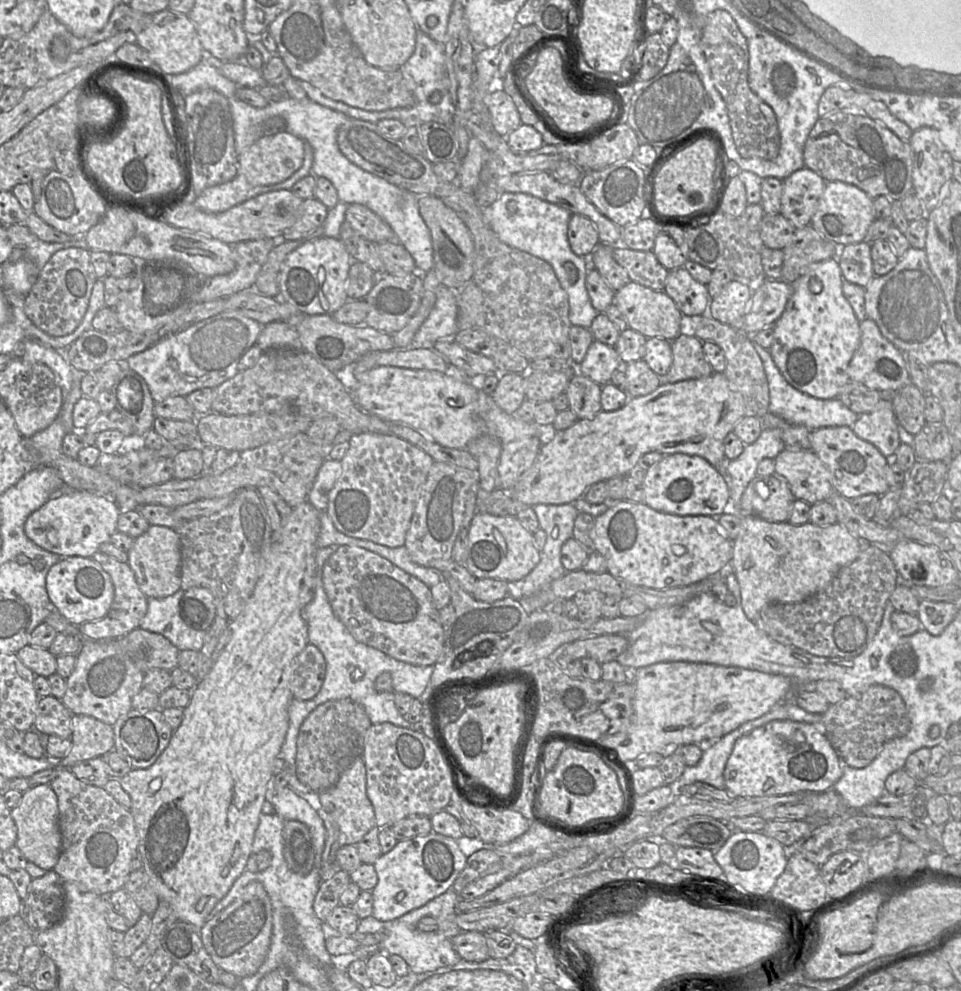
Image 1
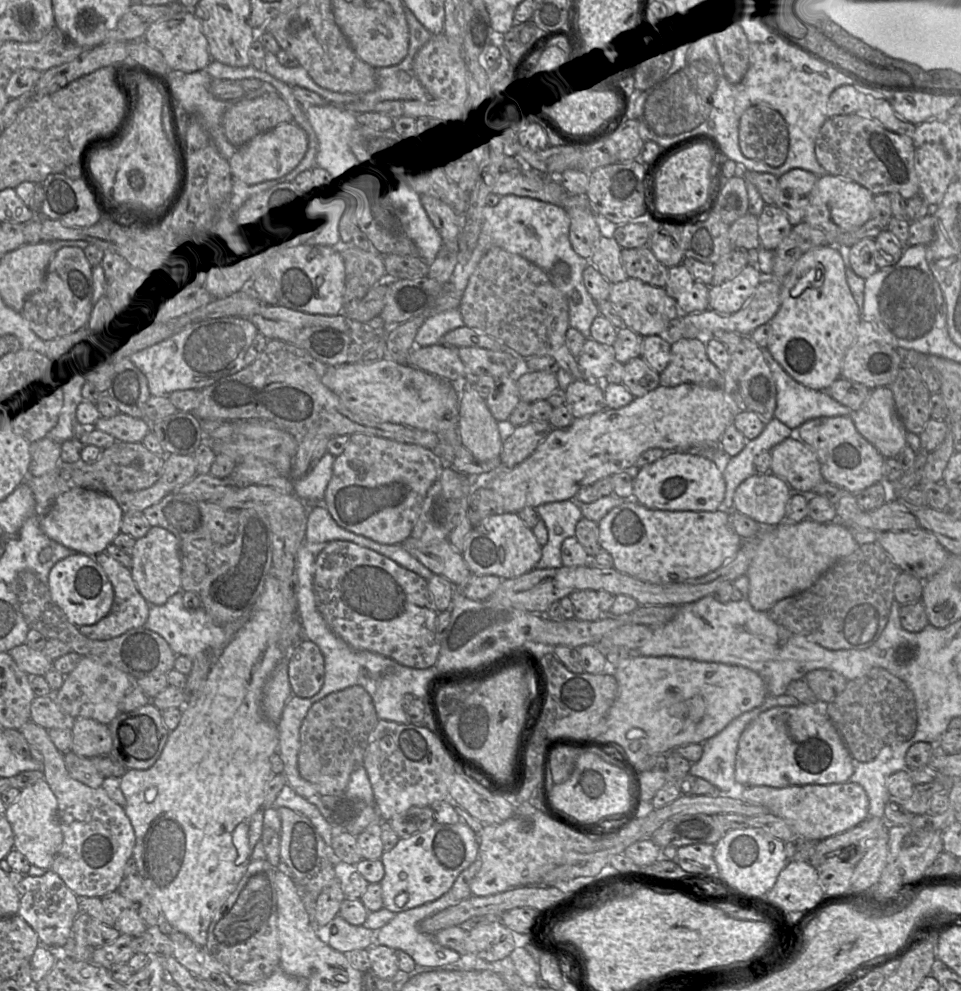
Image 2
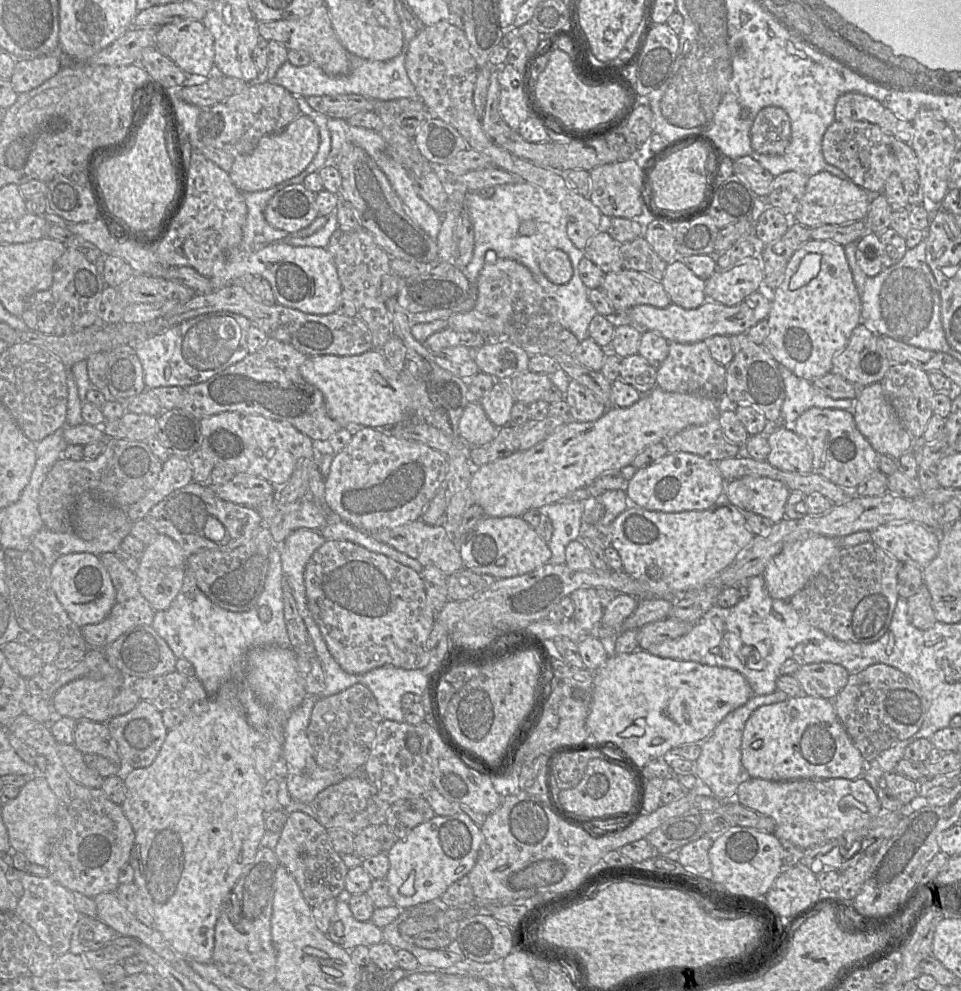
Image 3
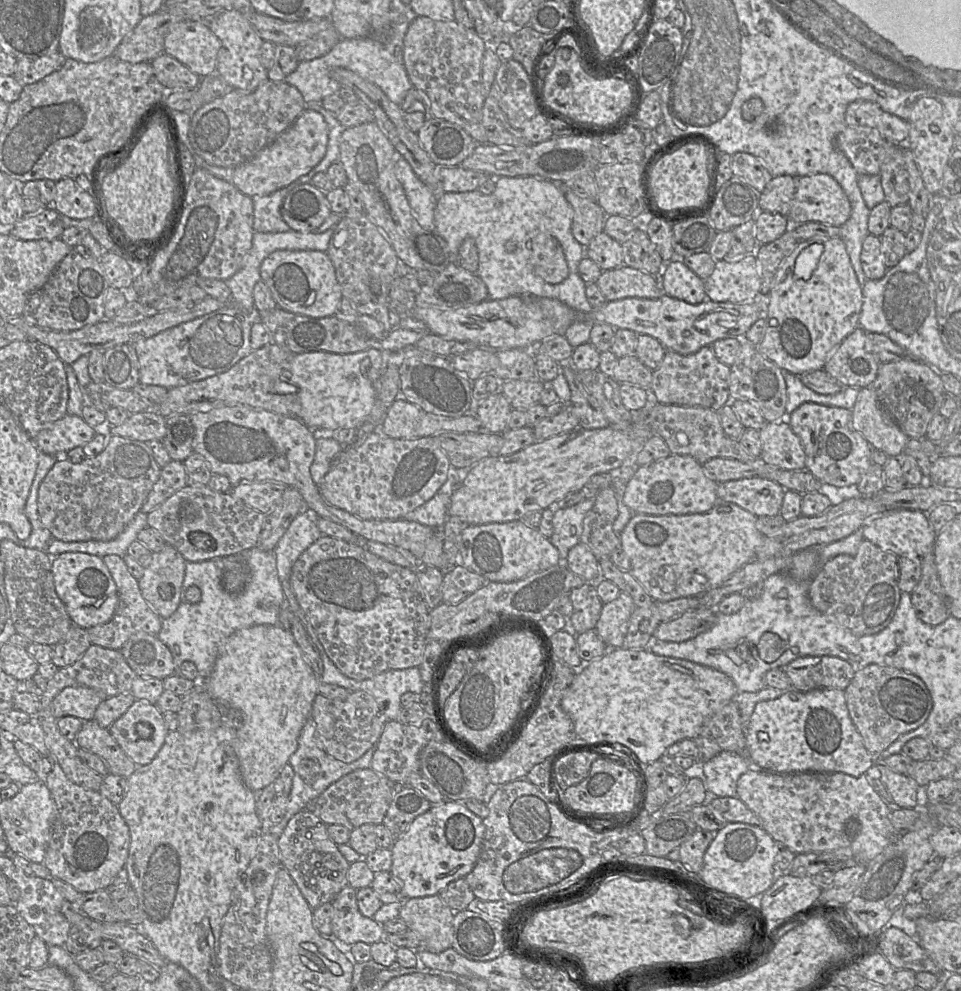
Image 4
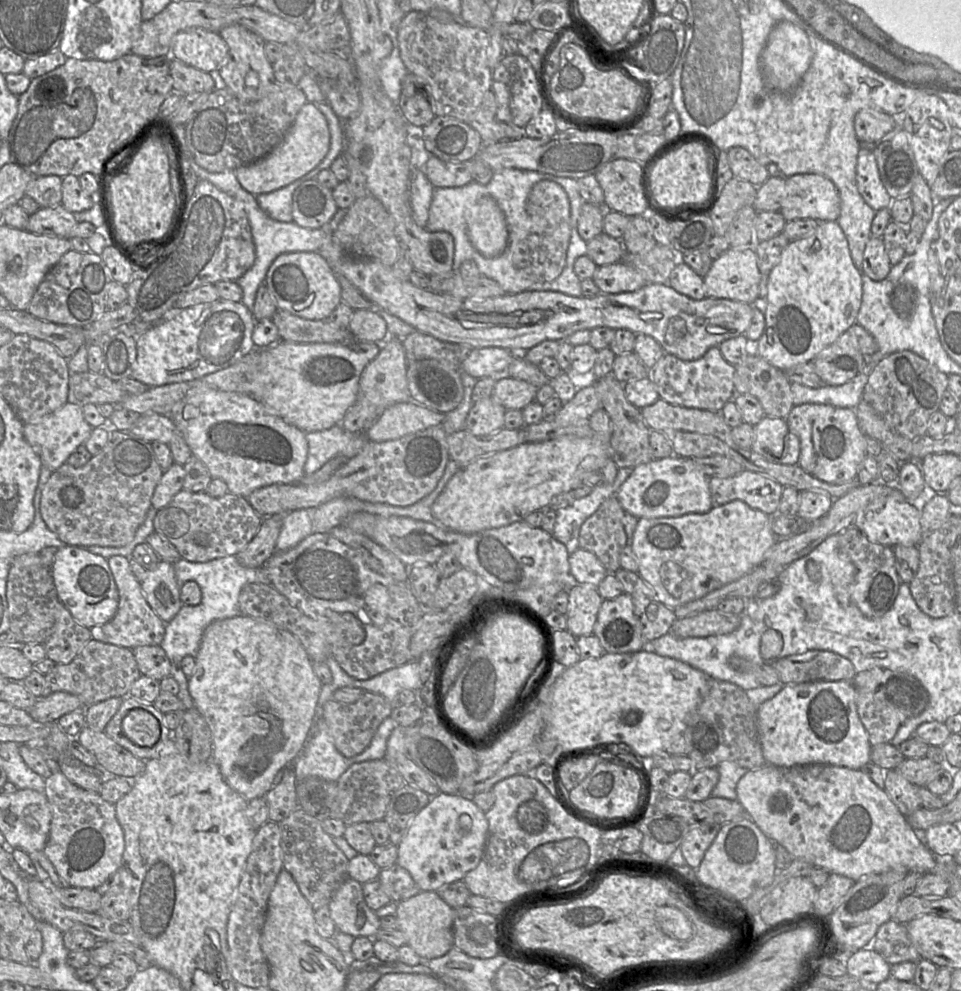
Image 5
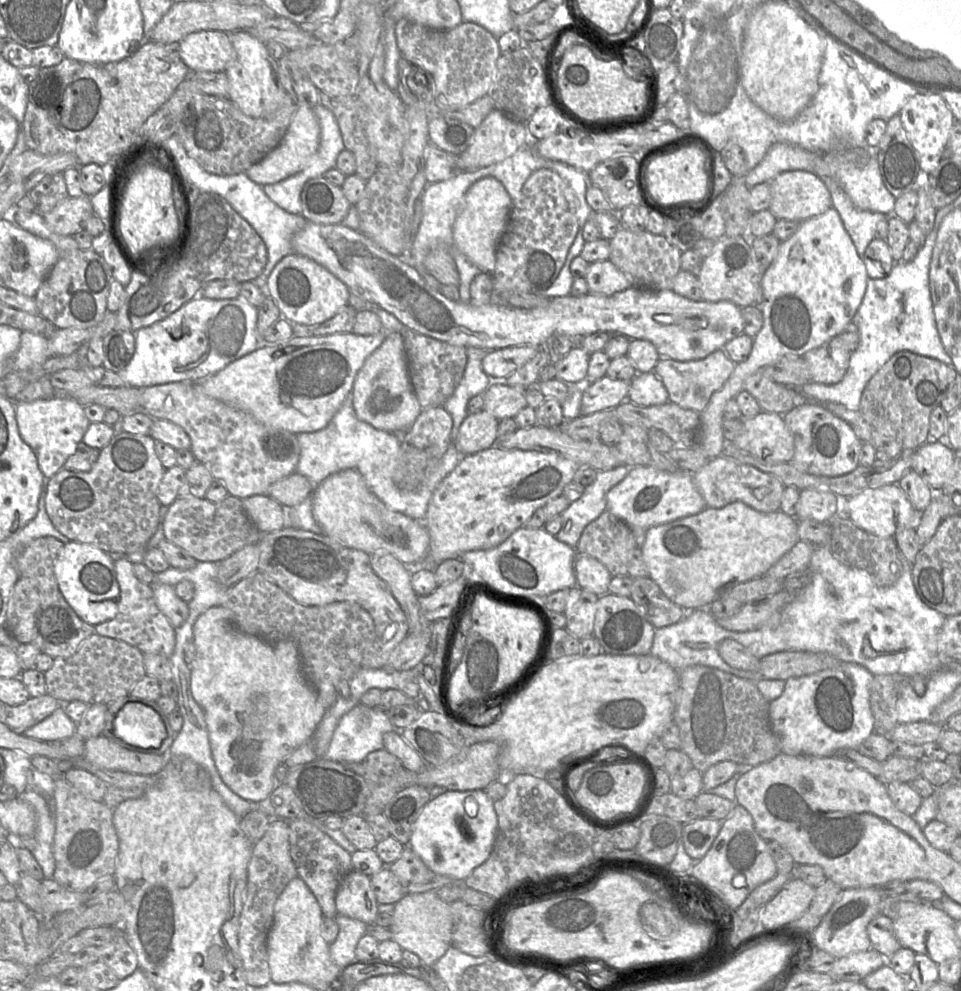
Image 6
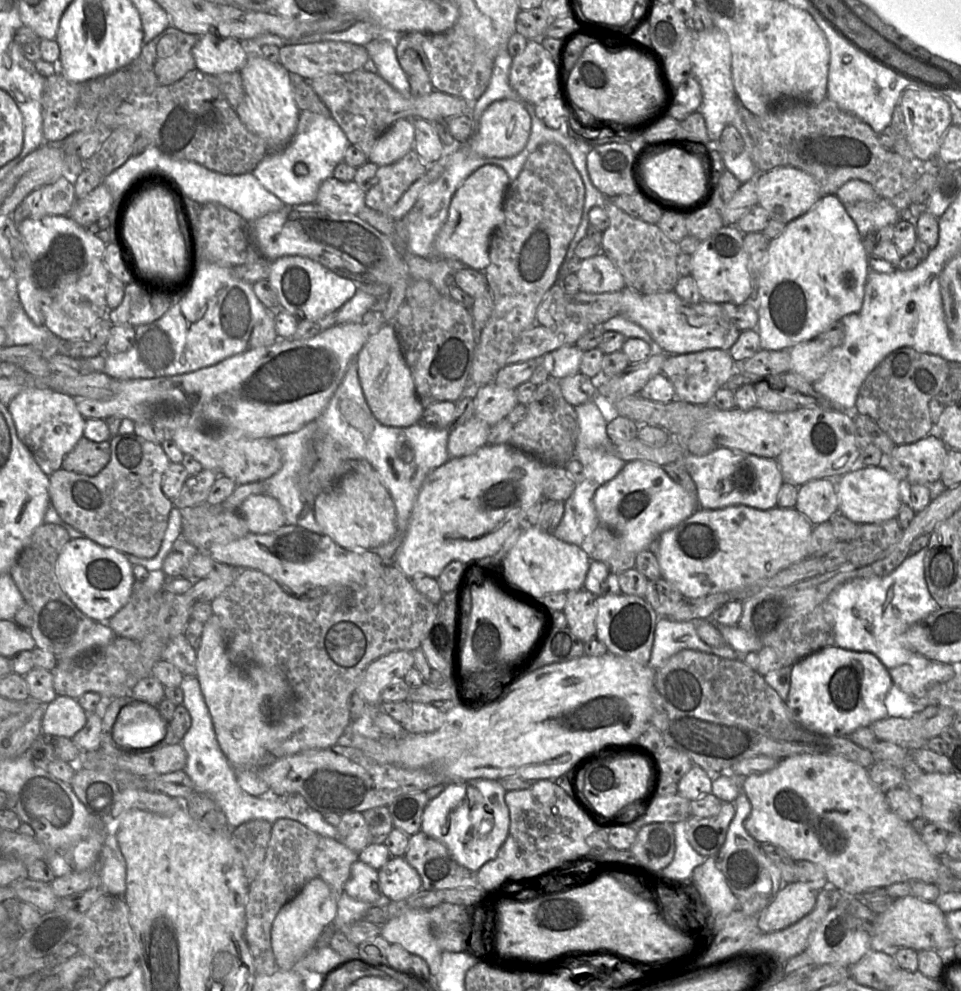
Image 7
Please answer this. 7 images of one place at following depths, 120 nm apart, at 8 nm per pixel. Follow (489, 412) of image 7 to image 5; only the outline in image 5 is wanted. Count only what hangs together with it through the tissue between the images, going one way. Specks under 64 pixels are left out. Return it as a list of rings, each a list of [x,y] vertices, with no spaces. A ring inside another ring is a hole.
[[[512,377],[497,379],[492,398],[506,410],[523,410],[535,401],[537,387]]]

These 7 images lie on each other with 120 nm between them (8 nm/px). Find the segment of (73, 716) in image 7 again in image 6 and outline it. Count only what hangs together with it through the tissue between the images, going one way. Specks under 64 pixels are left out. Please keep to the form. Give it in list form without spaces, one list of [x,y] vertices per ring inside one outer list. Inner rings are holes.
[[[64,707],[57,708],[51,715],[28,728],[23,735],[44,742],[55,742],[76,734],[77,724],[66,714]]]

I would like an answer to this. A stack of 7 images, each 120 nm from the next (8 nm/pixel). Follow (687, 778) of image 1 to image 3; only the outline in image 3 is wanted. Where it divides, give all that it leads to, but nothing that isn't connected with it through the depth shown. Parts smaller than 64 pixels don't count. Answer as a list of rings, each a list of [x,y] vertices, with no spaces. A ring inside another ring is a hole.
[[[753,699],[745,708],[724,718],[701,744],[701,753],[694,762],[694,773],[721,801],[736,799],[738,785],[749,778],[741,764],[741,741],[746,721],[761,704],[761,701]]]

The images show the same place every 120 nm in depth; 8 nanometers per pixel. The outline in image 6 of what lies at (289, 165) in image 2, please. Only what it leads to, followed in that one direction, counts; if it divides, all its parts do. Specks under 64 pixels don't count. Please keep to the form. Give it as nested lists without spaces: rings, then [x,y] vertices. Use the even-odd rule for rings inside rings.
[[[298,105],[287,132],[280,144],[265,158],[254,164],[245,173],[260,186],[275,184],[302,171],[315,155],[320,143],[321,128],[318,119],[309,105]]]

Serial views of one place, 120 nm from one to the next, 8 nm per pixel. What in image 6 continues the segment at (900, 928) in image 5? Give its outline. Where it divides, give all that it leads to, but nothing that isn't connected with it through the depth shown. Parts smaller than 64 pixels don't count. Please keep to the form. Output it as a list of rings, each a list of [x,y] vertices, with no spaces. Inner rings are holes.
[[[880,913],[868,924],[867,933],[871,941],[871,948],[882,954],[886,959],[885,965],[889,965],[891,956],[902,947],[894,933],[894,920]]]

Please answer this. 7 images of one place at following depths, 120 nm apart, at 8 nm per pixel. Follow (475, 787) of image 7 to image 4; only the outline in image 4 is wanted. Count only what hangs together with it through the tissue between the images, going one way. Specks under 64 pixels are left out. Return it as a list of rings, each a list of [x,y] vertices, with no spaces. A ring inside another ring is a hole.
[[[455,801],[434,804],[429,811],[418,816],[391,848],[390,872],[400,882],[404,897],[410,899],[438,895],[450,882],[465,878],[473,870],[479,858],[484,835],[483,820]]]

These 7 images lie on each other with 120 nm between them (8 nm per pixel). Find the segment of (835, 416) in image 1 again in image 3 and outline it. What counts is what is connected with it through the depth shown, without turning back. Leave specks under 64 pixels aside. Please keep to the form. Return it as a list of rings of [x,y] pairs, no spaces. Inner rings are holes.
[[[778,364],[778,370],[785,386],[785,399],[781,408],[782,424],[793,424],[811,407],[846,409],[854,416],[855,400],[832,399],[810,381],[796,376],[785,366]]]

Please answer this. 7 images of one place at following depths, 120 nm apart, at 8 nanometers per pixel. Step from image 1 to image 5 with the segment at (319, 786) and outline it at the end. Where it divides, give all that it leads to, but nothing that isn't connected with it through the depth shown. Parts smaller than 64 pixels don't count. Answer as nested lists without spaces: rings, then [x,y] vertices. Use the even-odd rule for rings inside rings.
[[[365,692],[354,703],[329,700],[323,706],[323,718],[330,729],[337,750],[346,758],[352,758],[361,754],[370,745],[378,727],[392,711],[392,705],[383,696]]]

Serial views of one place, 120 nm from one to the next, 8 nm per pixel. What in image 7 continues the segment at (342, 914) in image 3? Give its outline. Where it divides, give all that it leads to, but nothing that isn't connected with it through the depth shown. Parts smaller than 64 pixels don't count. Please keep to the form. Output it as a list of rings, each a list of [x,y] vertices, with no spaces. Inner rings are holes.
[[[357,860],[351,866],[344,892],[357,900],[375,903],[381,896],[378,870]]]

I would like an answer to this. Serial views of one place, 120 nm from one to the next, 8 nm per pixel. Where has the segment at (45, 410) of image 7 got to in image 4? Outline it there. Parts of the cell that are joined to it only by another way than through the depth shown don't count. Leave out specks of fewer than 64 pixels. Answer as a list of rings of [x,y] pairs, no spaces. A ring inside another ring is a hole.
[[[66,414],[35,435],[30,435],[38,449],[57,457],[68,451],[83,447],[97,434],[98,429],[89,426],[81,416]]]

